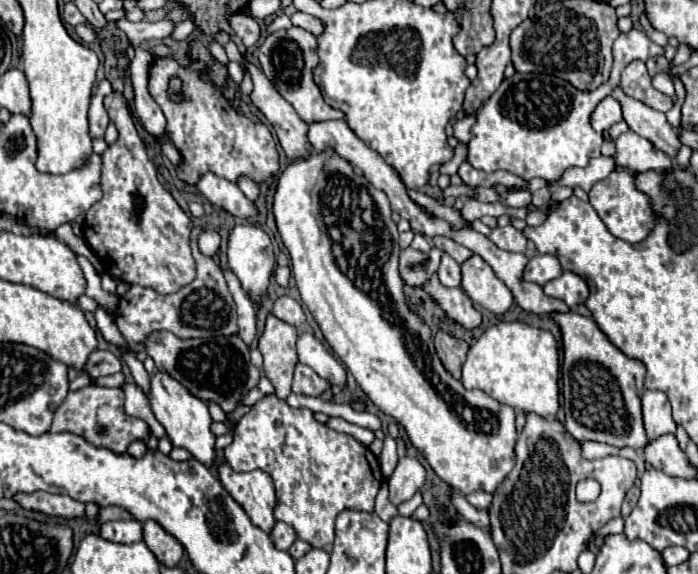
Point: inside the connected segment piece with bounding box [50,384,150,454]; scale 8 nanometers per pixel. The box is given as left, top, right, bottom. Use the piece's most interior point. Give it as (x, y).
(84, 412)

